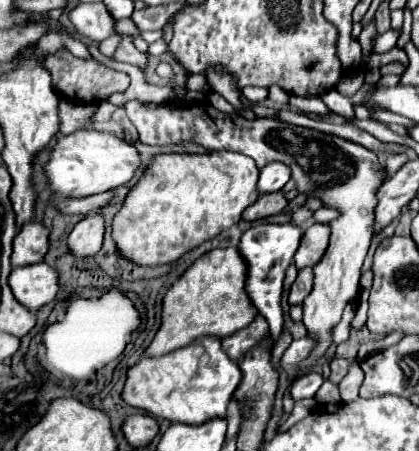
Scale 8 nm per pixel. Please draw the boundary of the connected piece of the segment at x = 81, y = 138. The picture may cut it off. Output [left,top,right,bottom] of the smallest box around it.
[46,130,140,198]

